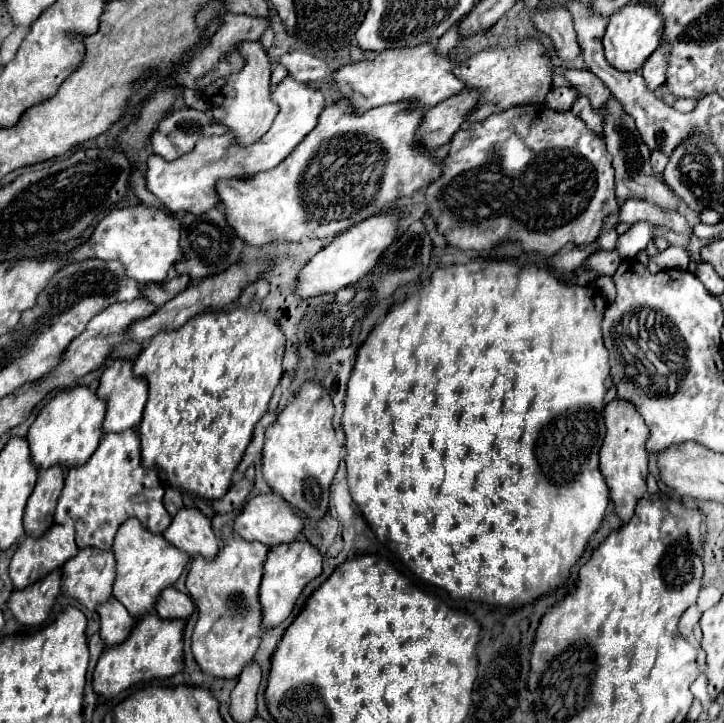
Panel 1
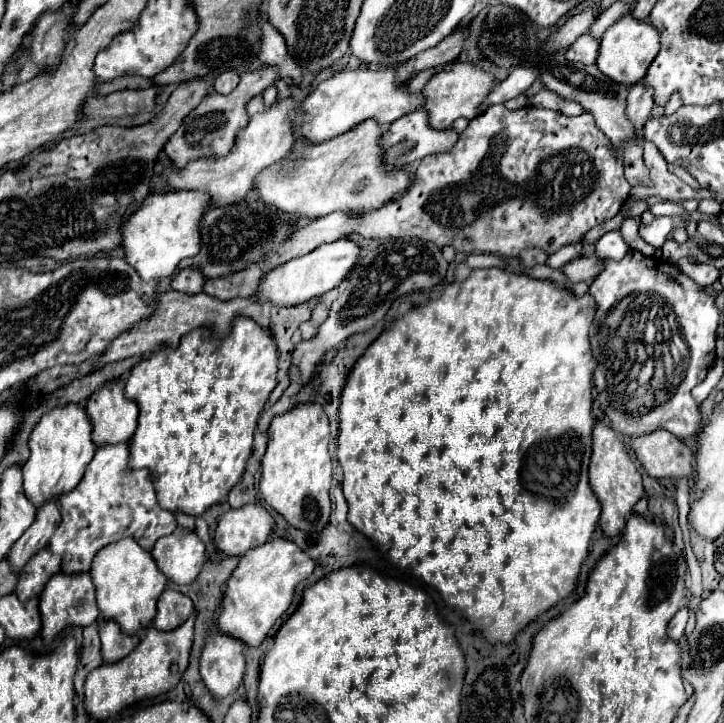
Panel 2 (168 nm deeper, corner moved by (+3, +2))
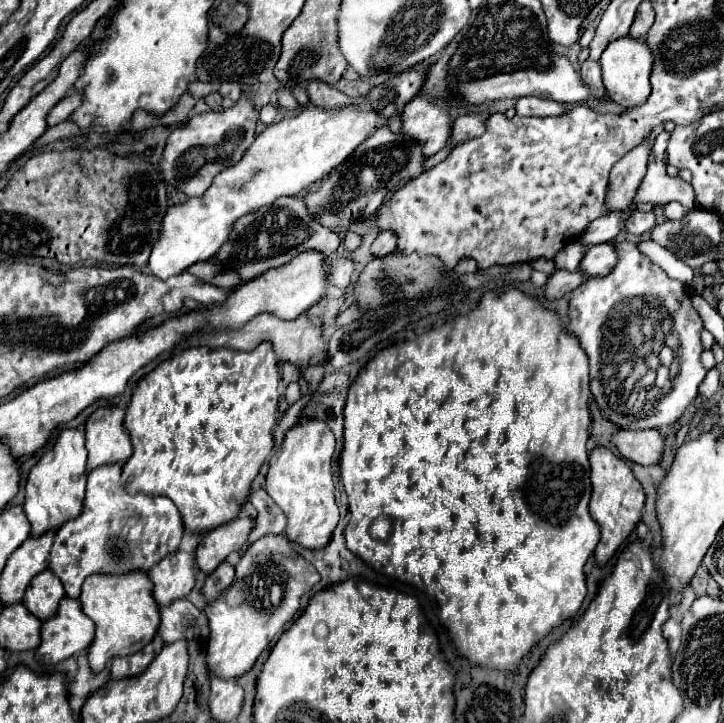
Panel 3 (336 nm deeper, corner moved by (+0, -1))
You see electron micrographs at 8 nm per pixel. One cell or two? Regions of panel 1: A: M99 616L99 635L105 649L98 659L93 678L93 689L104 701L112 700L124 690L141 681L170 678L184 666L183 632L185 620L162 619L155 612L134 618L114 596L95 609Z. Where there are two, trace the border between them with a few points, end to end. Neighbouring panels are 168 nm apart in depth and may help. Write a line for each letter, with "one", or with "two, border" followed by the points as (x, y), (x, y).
A: two, border (137, 618), (122, 642), (105, 646)

